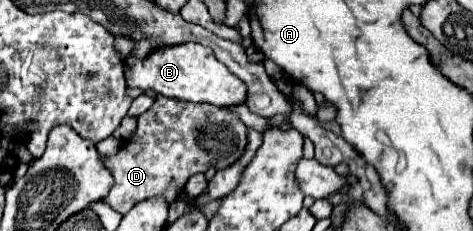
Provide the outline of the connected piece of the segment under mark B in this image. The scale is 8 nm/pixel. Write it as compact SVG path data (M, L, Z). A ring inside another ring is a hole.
M184 43L184 47L164 47L164 51L154 51L148 55L148 59L126 59L124 63L124 75L126 75L126 87L136 87L142 91L154 91L158 95L170 97L170 99L180 99L180 101L190 101L190 103L210 103L216 107L228 107L246 101L246 85L224 67L214 55L212 49L198 45L198 43Z

